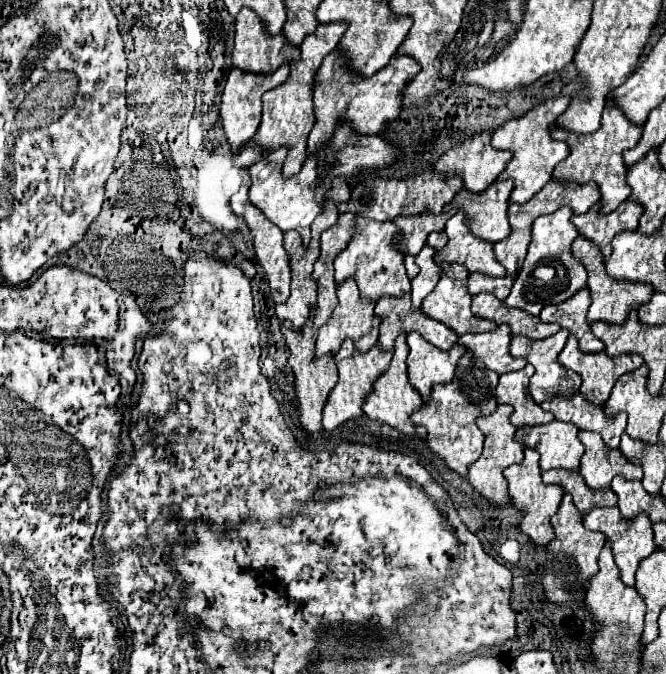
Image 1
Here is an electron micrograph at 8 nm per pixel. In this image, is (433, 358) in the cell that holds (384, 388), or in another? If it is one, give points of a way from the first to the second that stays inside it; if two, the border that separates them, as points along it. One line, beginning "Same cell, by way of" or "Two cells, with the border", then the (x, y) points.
Two cells, with the border (406, 334), (406, 342), (409, 348), (406, 360), (408, 380), (410, 386), (421, 396), (424, 404)

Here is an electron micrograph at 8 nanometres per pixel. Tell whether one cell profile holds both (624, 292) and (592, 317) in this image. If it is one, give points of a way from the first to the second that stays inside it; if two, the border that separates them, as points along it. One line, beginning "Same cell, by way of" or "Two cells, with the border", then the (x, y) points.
Same cell, by way of (606, 300)

